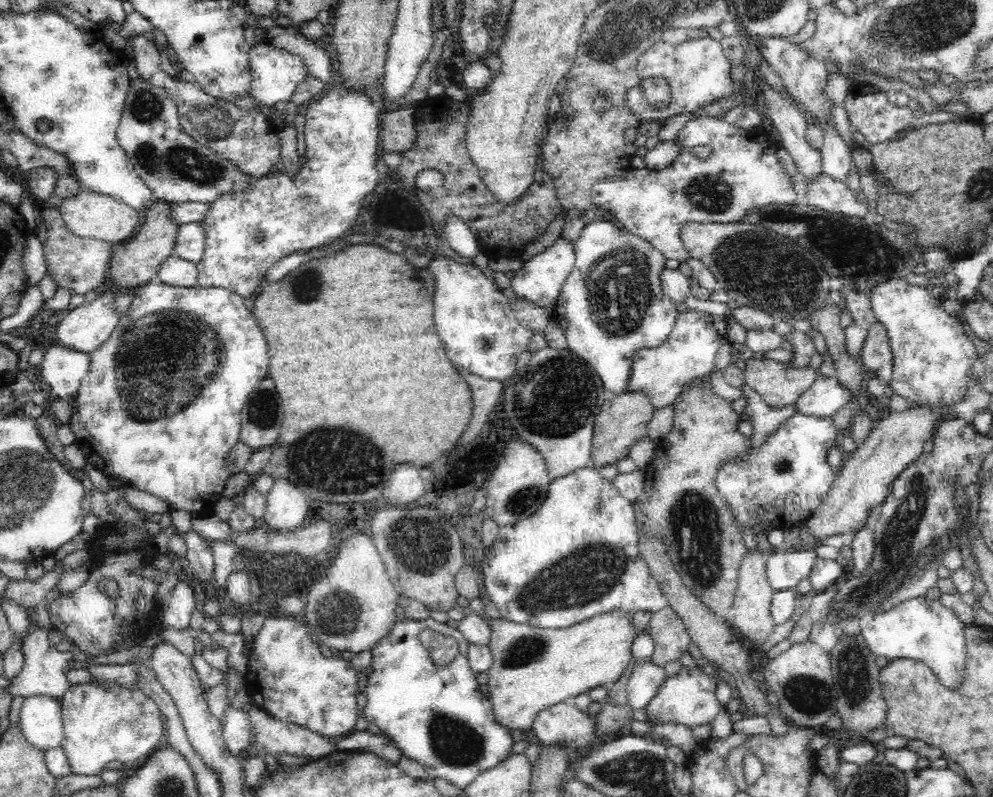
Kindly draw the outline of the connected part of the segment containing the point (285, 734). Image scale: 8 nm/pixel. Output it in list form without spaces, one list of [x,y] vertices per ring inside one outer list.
[[[254,704],[252,707],[247,708],[247,715],[251,722],[251,726],[253,726],[253,734],[255,734],[253,736],[253,743],[250,745],[256,746],[258,750],[263,749],[266,753],[270,753],[273,756],[286,753],[313,760],[325,757],[337,750],[336,738],[322,737],[305,727],[278,720],[270,713],[261,710]]]

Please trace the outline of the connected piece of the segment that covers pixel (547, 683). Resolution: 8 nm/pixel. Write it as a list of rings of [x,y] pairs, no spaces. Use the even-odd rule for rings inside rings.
[[[606,611],[575,626],[560,629],[542,629],[492,619],[488,647],[493,658],[487,684],[496,721],[512,731],[529,733],[541,710],[597,686],[608,687],[618,681],[634,656],[634,630],[630,628],[632,616],[626,616],[622,611]]]

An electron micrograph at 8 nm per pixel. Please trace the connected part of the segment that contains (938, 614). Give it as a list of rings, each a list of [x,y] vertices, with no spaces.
[[[925,595],[905,600],[880,615],[862,621],[861,629],[862,637],[874,656],[884,656],[888,661],[899,658],[919,660],[932,669],[948,690],[962,686],[967,658],[965,624],[939,600],[932,601]]]

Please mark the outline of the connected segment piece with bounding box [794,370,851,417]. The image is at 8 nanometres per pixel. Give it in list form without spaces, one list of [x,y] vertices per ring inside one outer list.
[[[816,370],[814,384],[795,402],[800,413],[815,417],[831,417],[847,402],[850,402],[849,388],[841,386],[837,377],[823,376]]]

